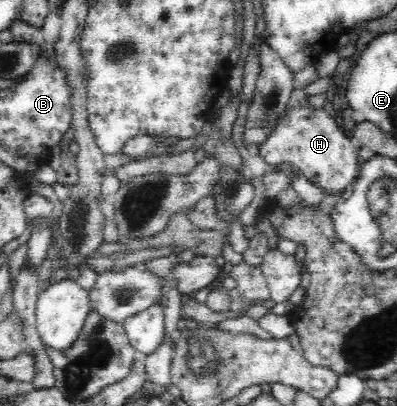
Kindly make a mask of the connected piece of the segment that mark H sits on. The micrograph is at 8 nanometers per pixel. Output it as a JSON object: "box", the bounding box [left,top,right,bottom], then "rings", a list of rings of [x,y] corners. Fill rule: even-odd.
{"box":[259,105,360,196],"rings":[[[309,105],[292,109],[282,121],[278,122],[264,140],[259,154],[269,164],[288,164],[296,168],[313,184],[329,191],[328,195],[339,196],[357,177],[360,165],[356,159],[357,150],[355,140],[344,134],[329,108],[316,109]]]}

